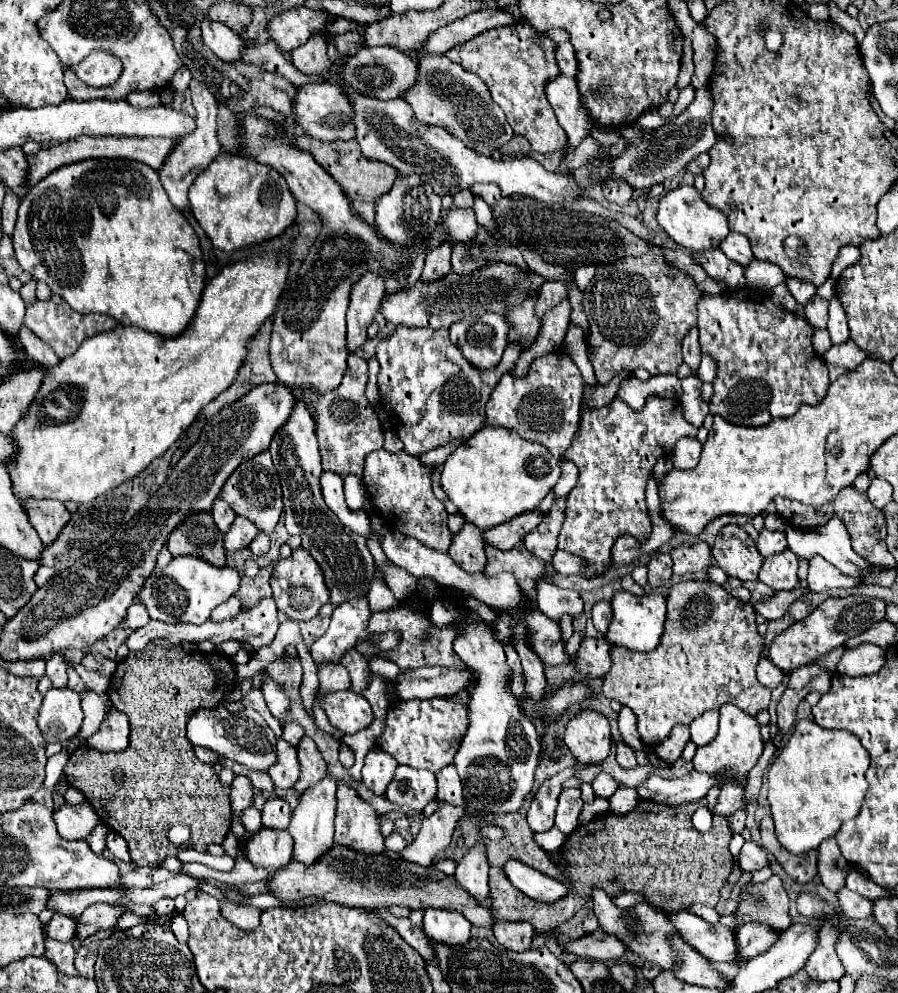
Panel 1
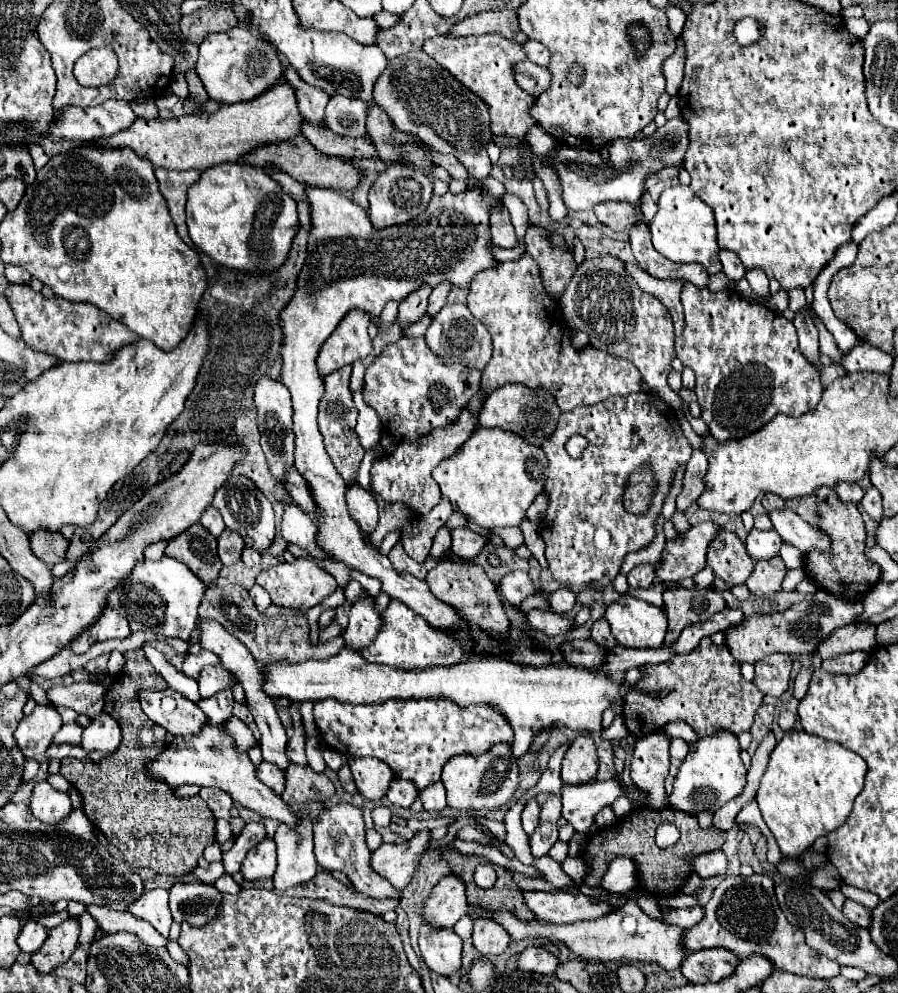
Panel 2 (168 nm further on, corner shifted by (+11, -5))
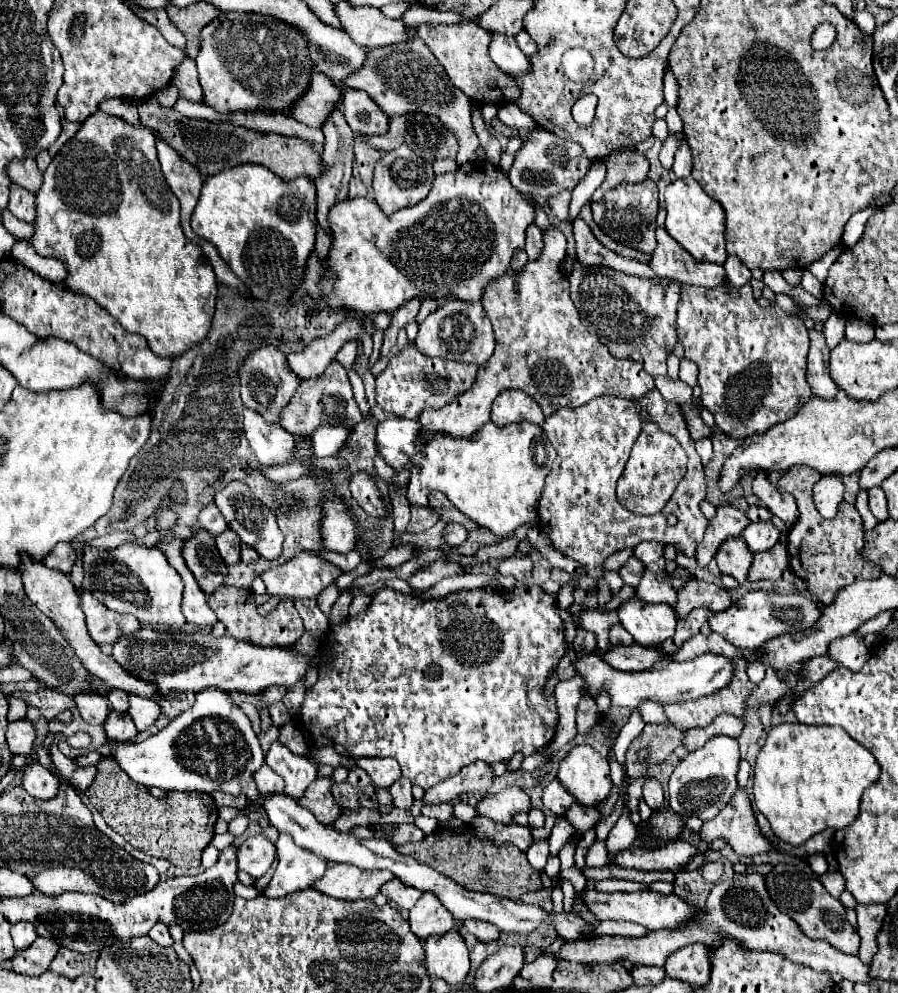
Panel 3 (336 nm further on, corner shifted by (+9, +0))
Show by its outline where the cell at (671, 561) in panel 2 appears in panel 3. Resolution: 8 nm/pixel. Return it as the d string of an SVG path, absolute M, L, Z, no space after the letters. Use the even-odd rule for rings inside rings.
M728 502L720 504L716 510L716 516L708 522L704 540L698 544L696 560L700 562L700 566L708 566L710 560L714 558L718 546L732 536L740 536L748 524L750 524L750 520L742 510L734 508ZM702 556L704 556L704 564L702 564Z

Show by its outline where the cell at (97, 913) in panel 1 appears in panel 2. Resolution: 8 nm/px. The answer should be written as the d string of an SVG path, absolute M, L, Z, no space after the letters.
M68 917L58 927L50 929L46 943L32 955L32 963L38 971L48 973L54 971L58 965L70 959L70 955L76 949L76 939L80 935L80 923L78 917Z

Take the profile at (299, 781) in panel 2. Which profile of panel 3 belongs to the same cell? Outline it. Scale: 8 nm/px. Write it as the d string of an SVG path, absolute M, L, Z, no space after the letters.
M316 778L300 798L300 804L308 808L324 826L332 826L342 814L342 808L334 802L330 792L332 784L332 778Z

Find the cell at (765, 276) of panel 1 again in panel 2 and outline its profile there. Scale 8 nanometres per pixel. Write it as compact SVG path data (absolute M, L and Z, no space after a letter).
M670 185L662 191L658 199L658 213L654 215L652 223L652 245L658 253L672 261L680 263L700 263L710 275L722 271L722 263L718 259L718 243L716 243L716 225L712 209L700 201L690 187L684 185Z

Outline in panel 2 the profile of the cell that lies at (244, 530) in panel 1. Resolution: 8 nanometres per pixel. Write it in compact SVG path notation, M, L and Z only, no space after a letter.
M224 529L222 535L218 537L218 557L224 565L232 565L236 561L240 561L244 549L244 541L240 539L240 535L236 535L236 531Z

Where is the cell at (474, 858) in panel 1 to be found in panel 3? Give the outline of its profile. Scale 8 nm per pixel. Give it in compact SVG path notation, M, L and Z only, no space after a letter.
M424 892L422 898L416 902L416 906L410 910L408 922L410 930L424 940L430 936L442 936L456 926L454 916L430 892Z

